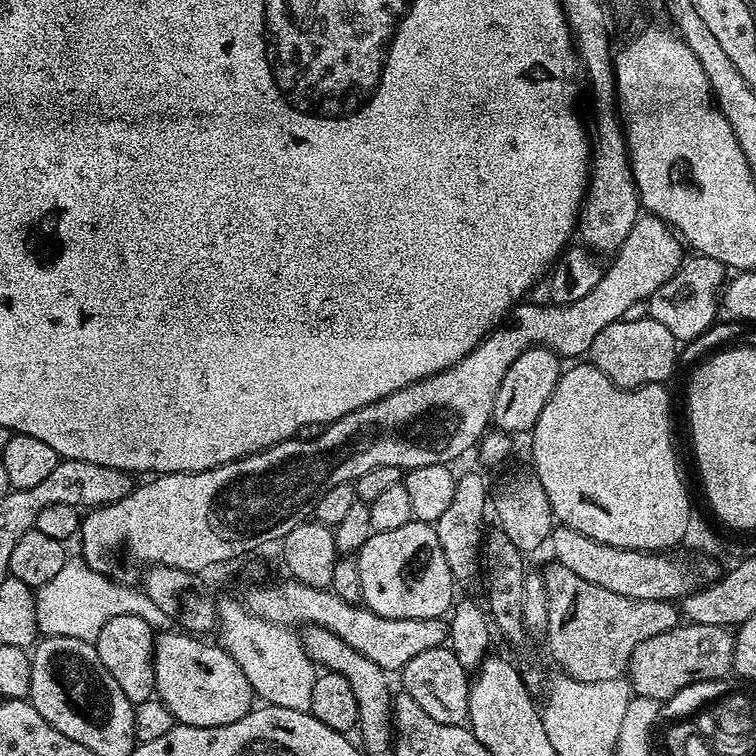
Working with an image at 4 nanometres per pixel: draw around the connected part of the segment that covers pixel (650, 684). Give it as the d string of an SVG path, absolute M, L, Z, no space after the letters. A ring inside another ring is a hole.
M684 622L666 630L666 634L654 634L654 638L634 646L626 679L636 696L663 702L694 682L725 679L727 672L733 671L735 645L736 637L728 628Z

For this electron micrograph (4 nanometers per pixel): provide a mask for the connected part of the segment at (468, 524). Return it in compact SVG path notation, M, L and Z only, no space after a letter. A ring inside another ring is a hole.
M463 472L456 479L455 494L448 509L436 520L434 525L439 544L450 567L453 579L457 582L468 582L480 572L482 541L486 533L486 510L488 514L488 486L478 472Z

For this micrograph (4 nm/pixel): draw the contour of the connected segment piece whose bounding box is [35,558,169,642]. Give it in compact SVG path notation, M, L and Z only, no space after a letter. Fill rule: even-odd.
M65 559L62 570L58 570L58 575L50 578L50 582L46 582L46 586L35 589L36 631L41 637L65 636L94 642L98 638L102 626L106 626L106 622L110 622L110 618L122 618L122 614L134 614L153 626L169 623L168 616L162 614L162 610L158 610L158 606L154 606L154 602L150 602L148 595L139 587L131 588L128 582L113 580L111 576L98 574L94 570L90 570L90 566L84 563L83 559L75 559Z

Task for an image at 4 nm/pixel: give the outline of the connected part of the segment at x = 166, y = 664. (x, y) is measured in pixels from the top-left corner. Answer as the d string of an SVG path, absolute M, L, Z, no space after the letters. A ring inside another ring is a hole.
M172 630L176 632L161 631L156 637L156 691L155 695L170 710L173 721L176 724L185 724L186 726L198 726L199 728L213 728L214 726L227 726L230 722L238 722L247 712L252 711L254 707L254 693L250 682L246 682L246 674L242 674L242 666L230 658L230 654L219 643L207 644L207 639L201 638L196 634L189 634L183 630Z

